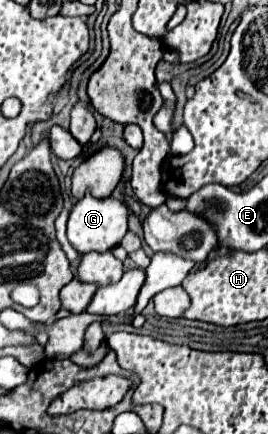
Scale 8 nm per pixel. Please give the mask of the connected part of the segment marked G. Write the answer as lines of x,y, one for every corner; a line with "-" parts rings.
84,197
70,211
68,241
80,255
90,251
112,251
116,245
120,245
126,231
128,231
128,207
118,199

